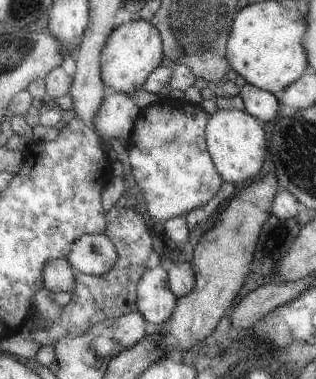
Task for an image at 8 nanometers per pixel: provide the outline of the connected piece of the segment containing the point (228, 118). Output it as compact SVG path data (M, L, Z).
M218 109L209 115L205 130L206 146L223 182L246 186L248 180L262 170L266 158L264 126L262 121L243 110Z

